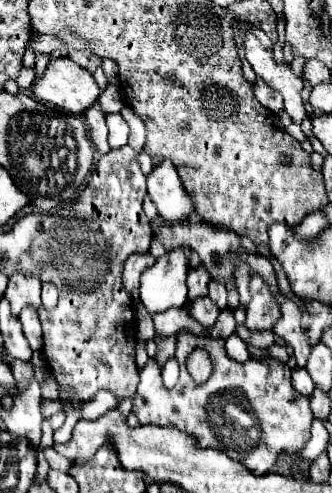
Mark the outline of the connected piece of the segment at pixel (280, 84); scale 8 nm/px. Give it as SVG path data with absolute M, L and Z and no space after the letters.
M251 29L243 31L245 35L245 59L251 63L255 75L269 83L269 87L277 89L283 95L283 111L291 115L293 121L301 123L305 119L305 105L301 101L303 81L293 73L291 65L285 61L275 61L273 51L261 45L261 41L251 33Z

